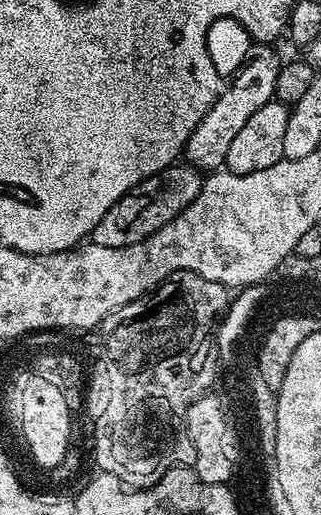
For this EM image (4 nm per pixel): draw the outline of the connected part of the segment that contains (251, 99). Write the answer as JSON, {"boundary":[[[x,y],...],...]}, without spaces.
{"boundary":[[[268,45],[261,46],[260,52],[253,54],[244,63],[243,67],[231,76],[232,84],[225,86],[219,97],[210,105],[210,109],[198,121],[198,125],[190,133],[188,143],[182,152],[183,158],[191,166],[204,173],[211,173],[224,167],[226,152],[230,150],[230,145],[234,141],[234,136],[242,130],[242,125],[262,109],[262,105],[273,102],[276,94],[276,82],[278,73],[282,66],[282,59],[272,52],[273,48]]]}

